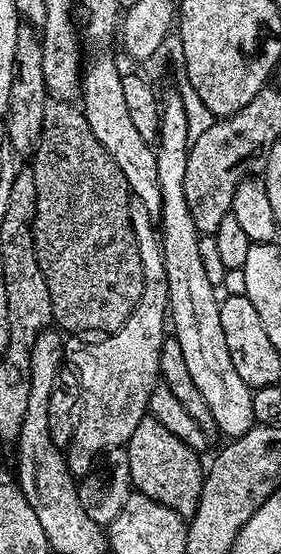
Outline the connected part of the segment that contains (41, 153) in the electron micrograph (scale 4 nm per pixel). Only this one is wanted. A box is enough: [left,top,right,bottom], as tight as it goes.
[31,101,143,333]

